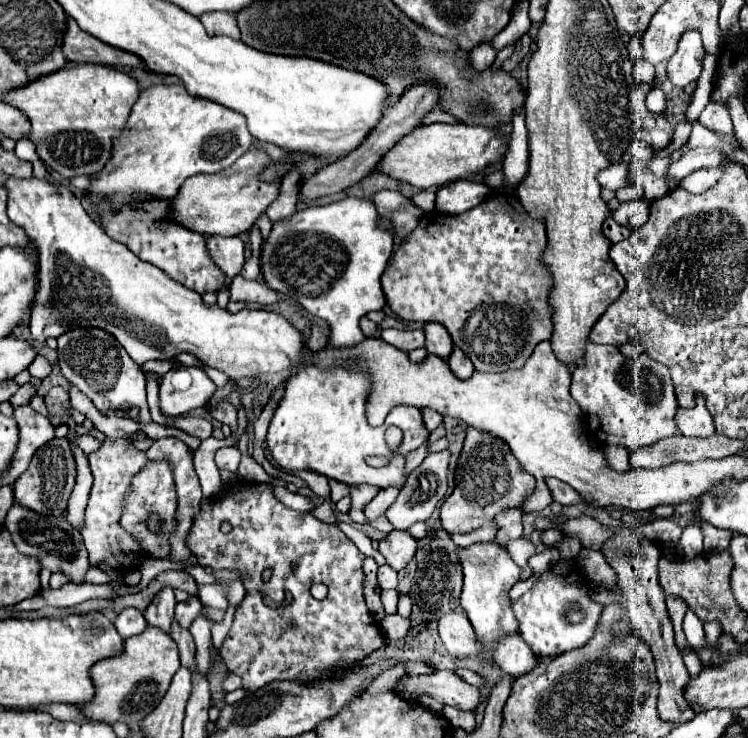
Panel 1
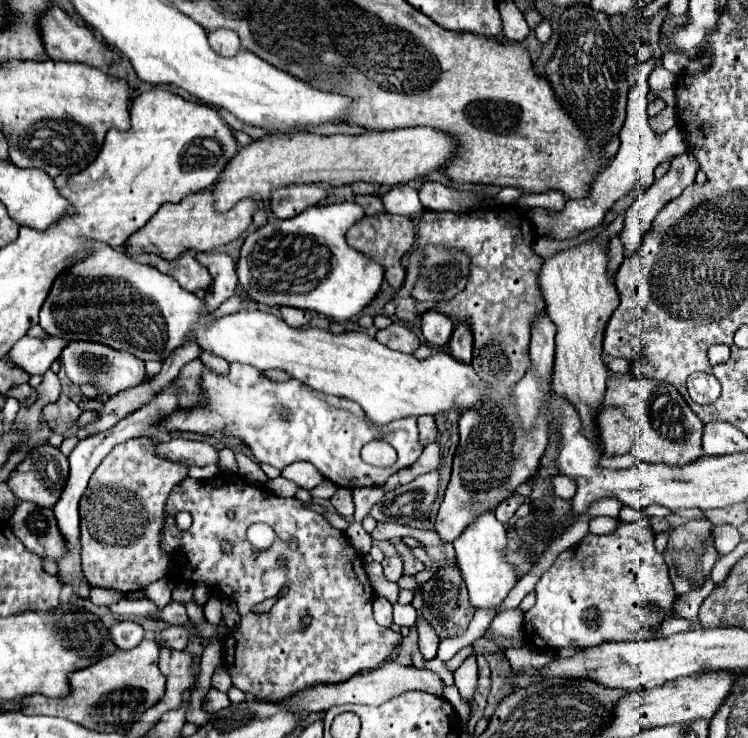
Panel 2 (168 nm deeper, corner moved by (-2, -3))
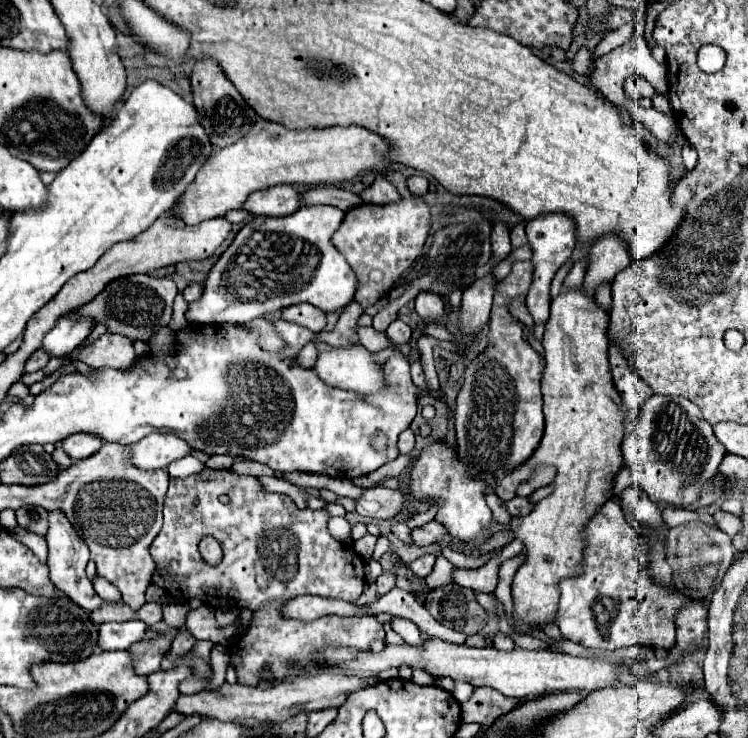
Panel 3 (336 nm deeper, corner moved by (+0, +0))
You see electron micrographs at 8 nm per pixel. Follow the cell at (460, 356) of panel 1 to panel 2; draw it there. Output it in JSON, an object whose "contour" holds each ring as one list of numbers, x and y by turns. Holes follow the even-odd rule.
{"contour":[[464,323,456,325,448,347,450,347,450,355,456,361,470,363,470,359,472,359,472,333,468,333,468,327]]}

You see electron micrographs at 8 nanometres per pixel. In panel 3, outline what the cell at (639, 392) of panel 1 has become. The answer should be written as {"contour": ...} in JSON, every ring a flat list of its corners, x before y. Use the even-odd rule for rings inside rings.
{"contour":[[652,396,638,416,638,452,632,462,634,470,634,482,638,488,642,488,648,498,664,510,666,506,674,508,688,508,698,502,702,490,706,484,718,474,718,466,722,458,726,456,726,448,716,440,712,426,702,420,702,412,686,398,666,398,666,396]]}

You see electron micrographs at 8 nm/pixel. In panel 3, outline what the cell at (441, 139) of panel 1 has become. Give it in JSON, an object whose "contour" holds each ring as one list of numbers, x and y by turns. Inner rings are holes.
{"contour":[[258,120,252,130,228,148,216,148,198,170,194,182,178,198,170,210,186,224,198,224,210,218,220,218,228,210,236,210,250,192,276,184,336,184,352,180,366,170,382,170,388,162,388,144,378,134,362,126,346,128,306,128,292,130,278,122]]}

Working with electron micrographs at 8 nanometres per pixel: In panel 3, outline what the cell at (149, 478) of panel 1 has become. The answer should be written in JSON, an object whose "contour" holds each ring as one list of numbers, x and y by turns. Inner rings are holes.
{"contour":[[204,468,200,474,192,474,192,476,186,476,186,478,170,478,170,488,168,488,166,502,164,502,164,526,162,526,160,534,156,536,156,540,154,540,152,546,150,546,150,554,154,556,154,562,156,562,156,570,154,570,154,574,152,574,152,584,158,586,158,588,162,588,164,592,168,592,174,600,198,598,202,604,206,604,206,606,210,606,210,608,250,608,250,610,254,610,254,618,252,618,252,620,254,620,254,626,252,626,252,628,246,632,246,636,240,638,240,640,232,646,232,650,230,650,230,658,232,658,234,664,236,664,236,674,238,674,238,682,240,682,240,684,254,684,254,686,262,684,262,682,258,682,258,678,254,678,254,674,258,674,258,670,262,670,262,666,266,666,266,662,270,662,270,666,274,666,274,670,278,670,278,674,286,674,286,678,288,678,288,676,290,676,290,670,288,670,290,666,282,666,282,662,284,662,284,660,302,660,302,666,306,666,306,674,308,674,308,666,316,666,314,654,316,654,318,646,324,646,324,644,328,644,328,642,334,642,334,644,338,644,338,646,354,646,354,648,358,648,358,650,370,650,370,642,372,642,372,640,376,640,376,638,384,640,384,636,386,636,384,628,378,624,378,620,376,620,374,616,356,616,356,618,326,616,326,618,318,618,318,620,314,620,314,622,292,622,292,620,284,620,284,618,280,616,280,608,282,608,288,600,292,600,292,598,296,598,296,596,302,596,302,594,316,594,316,596,326,596,326,598,340,598,340,600,346,600,346,602,354,602,354,600,362,594,364,584,366,584,366,578,364,578,364,564,366,564,366,562,362,560,362,556,356,556,356,554,352,552,350,546,346,546,346,544,342,544,342,542,338,542,338,540,334,540,334,538,330,536,330,532,328,532,328,520,330,520,328,510,324,510,324,508,322,508,322,510,310,510,310,508,298,510,290,496,264,490,262,484,260,484,260,480,258,480,256,476,240,476,240,474,234,474,234,472,228,472,228,470,210,470,210,468],[222,494,228,496,228,502,226,502,226,504,222,504,222,502,218,500],[204,536,214,536,214,538,220,542,222,554,224,554,224,556,222,556,222,564,210,566,210,564,206,564,204,558,200,556,198,544,200,544,200,540,202,540]]}

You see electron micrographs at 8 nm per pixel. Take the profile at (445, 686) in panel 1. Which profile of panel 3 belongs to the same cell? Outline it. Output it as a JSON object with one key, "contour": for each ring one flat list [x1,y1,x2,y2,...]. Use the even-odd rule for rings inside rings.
{"contour":[[320,672,316,676,308,674,306,678,292,678,286,682,278,682,274,686,244,686,244,684,228,684,224,682,218,690,202,690,192,696,180,696,176,700,174,710,184,716,198,714,202,718,218,718,220,722,234,720,272,720,280,722,298,712,324,710,330,706,342,706,354,690,366,688,370,678,350,678,336,672]]}

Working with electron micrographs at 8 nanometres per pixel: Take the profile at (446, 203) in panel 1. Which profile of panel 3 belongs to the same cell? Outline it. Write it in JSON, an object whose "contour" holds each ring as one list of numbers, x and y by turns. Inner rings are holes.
{"contour":[[410,176,406,178,406,186,414,196,424,196,428,192,428,180,424,176]]}

